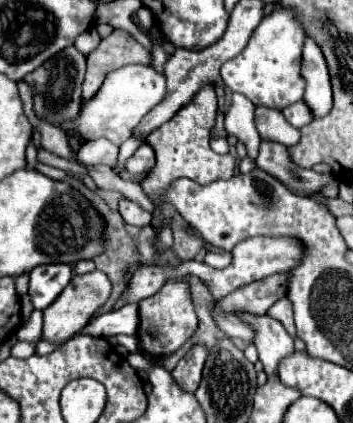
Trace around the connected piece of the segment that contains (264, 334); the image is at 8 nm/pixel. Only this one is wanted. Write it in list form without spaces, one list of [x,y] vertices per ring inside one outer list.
[[[235,312],[239,320],[255,328],[255,346],[259,350],[259,360],[263,362],[265,372],[271,376],[277,372],[279,360],[293,352],[293,338],[287,334],[283,324],[269,314],[251,316],[247,312]]]

